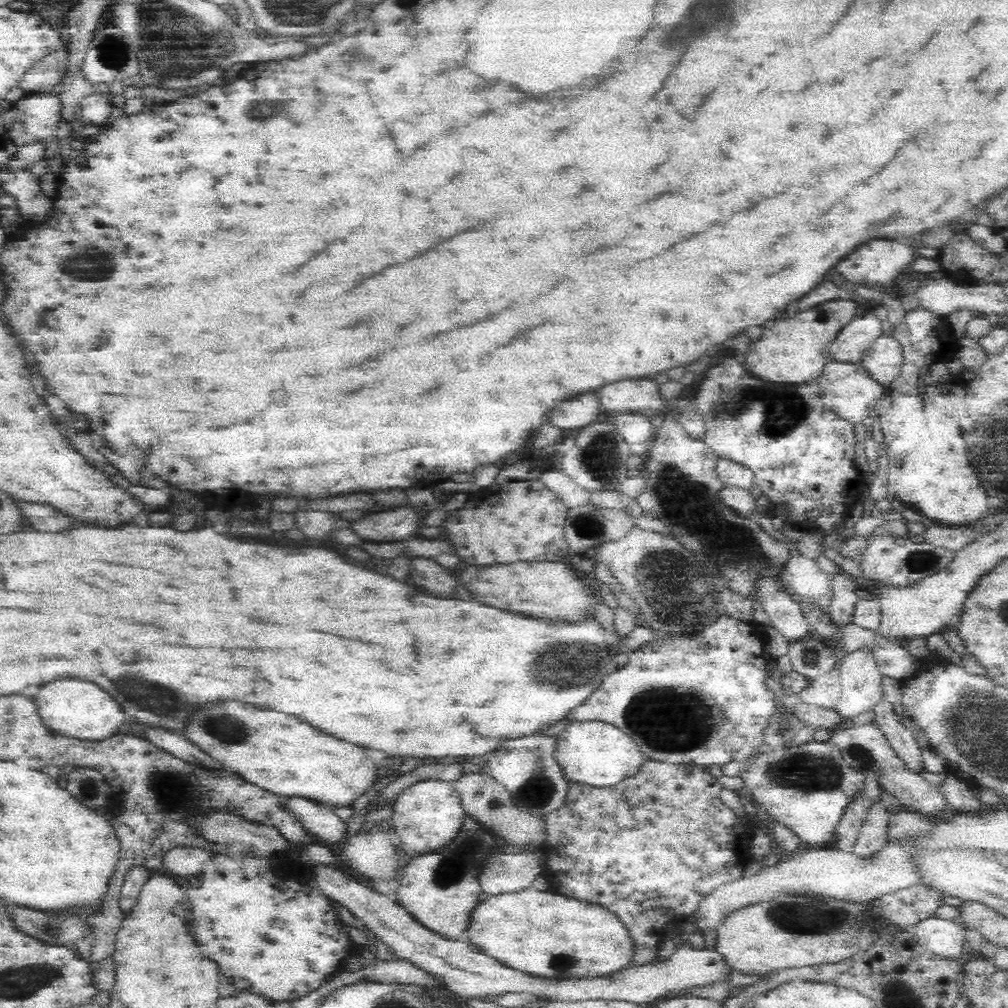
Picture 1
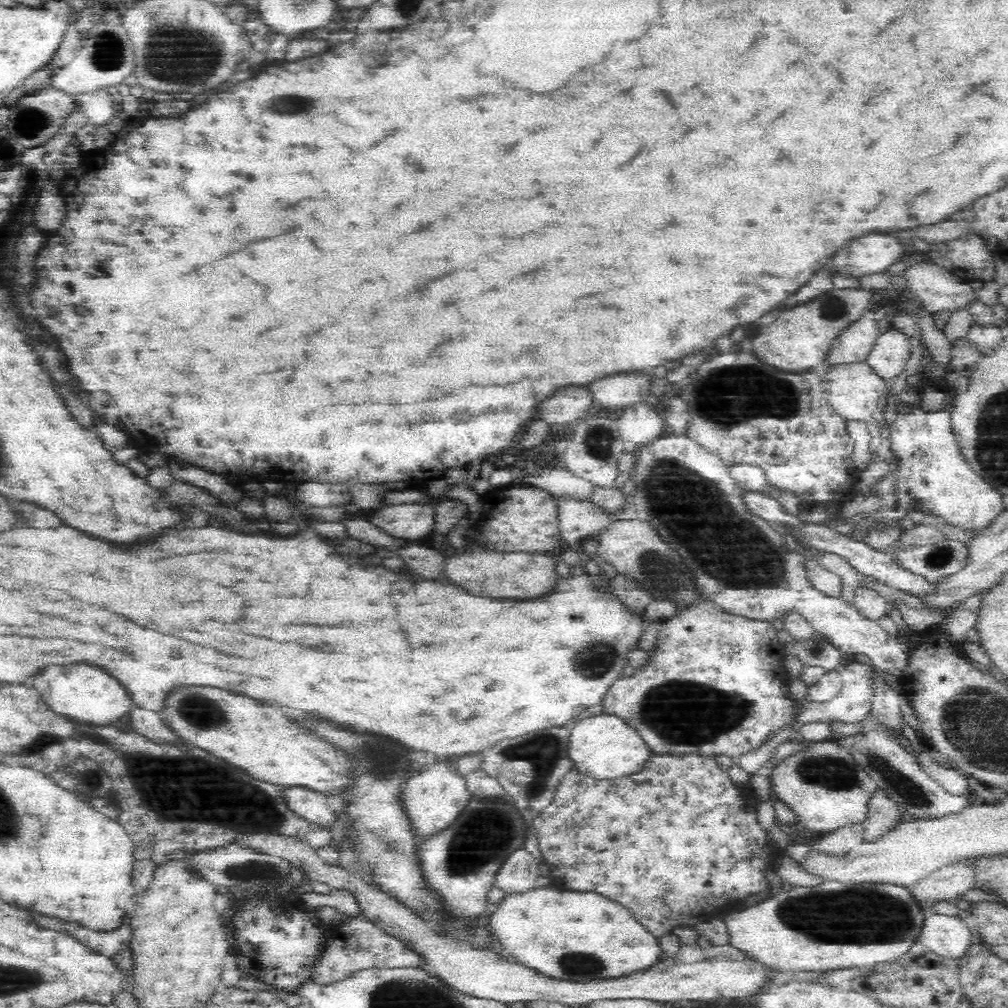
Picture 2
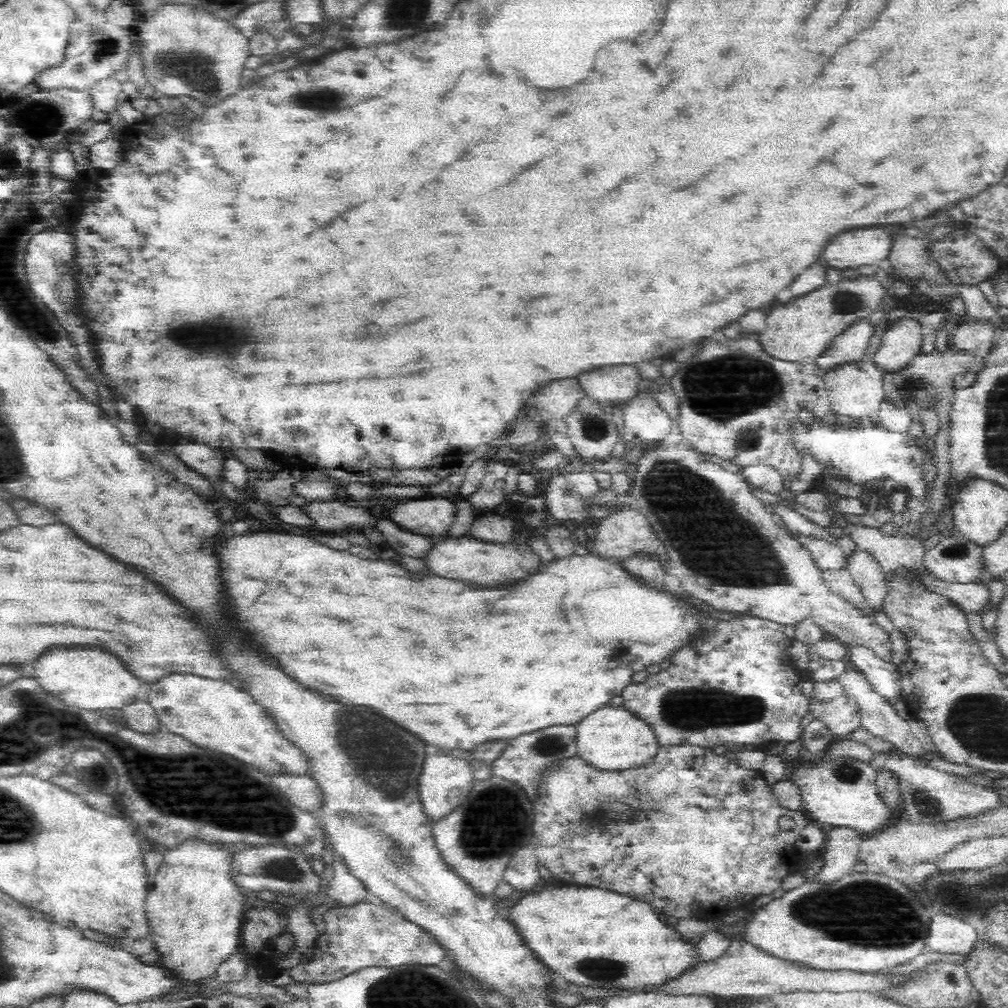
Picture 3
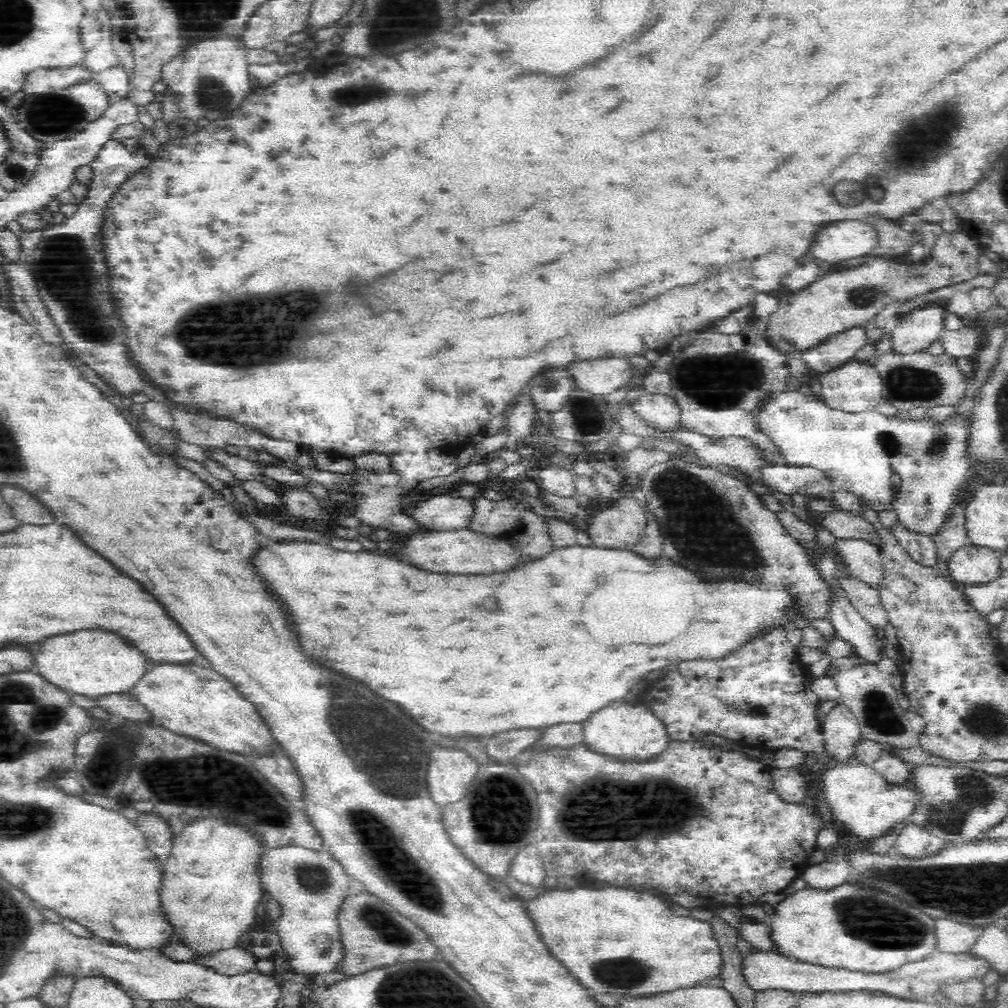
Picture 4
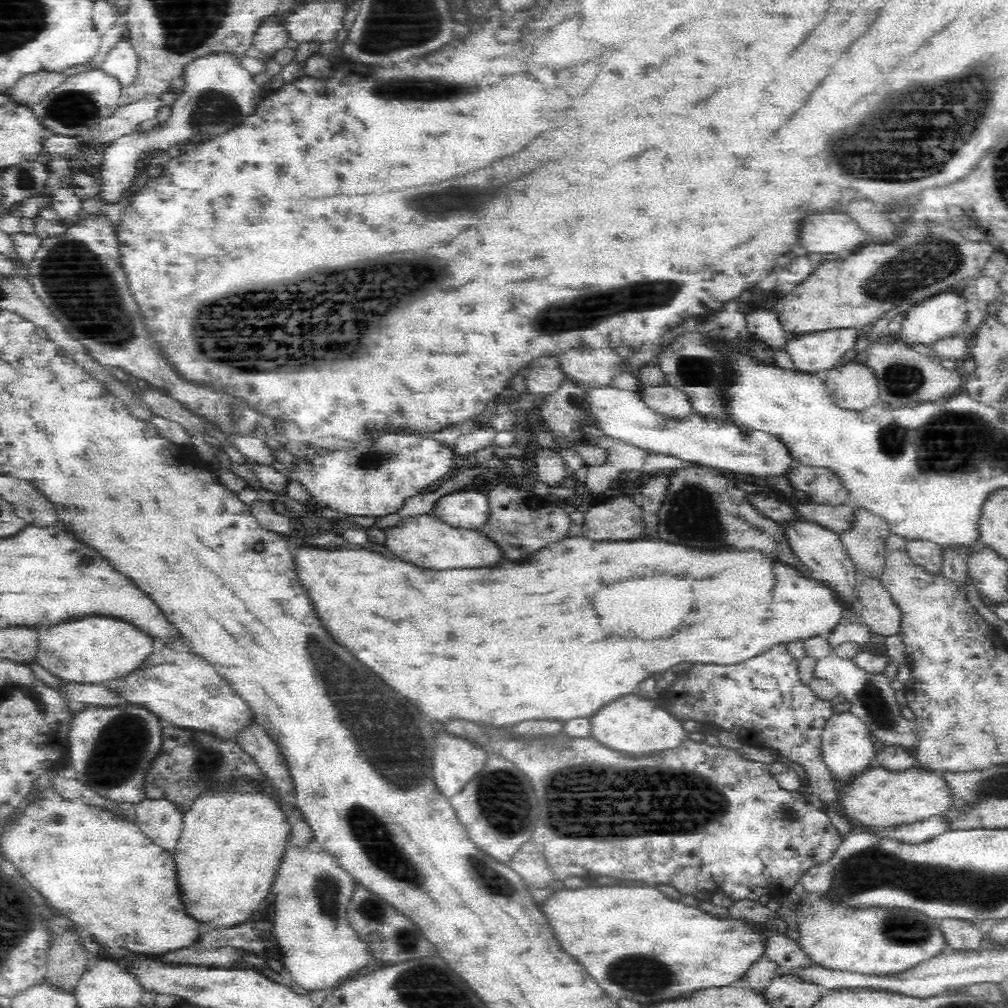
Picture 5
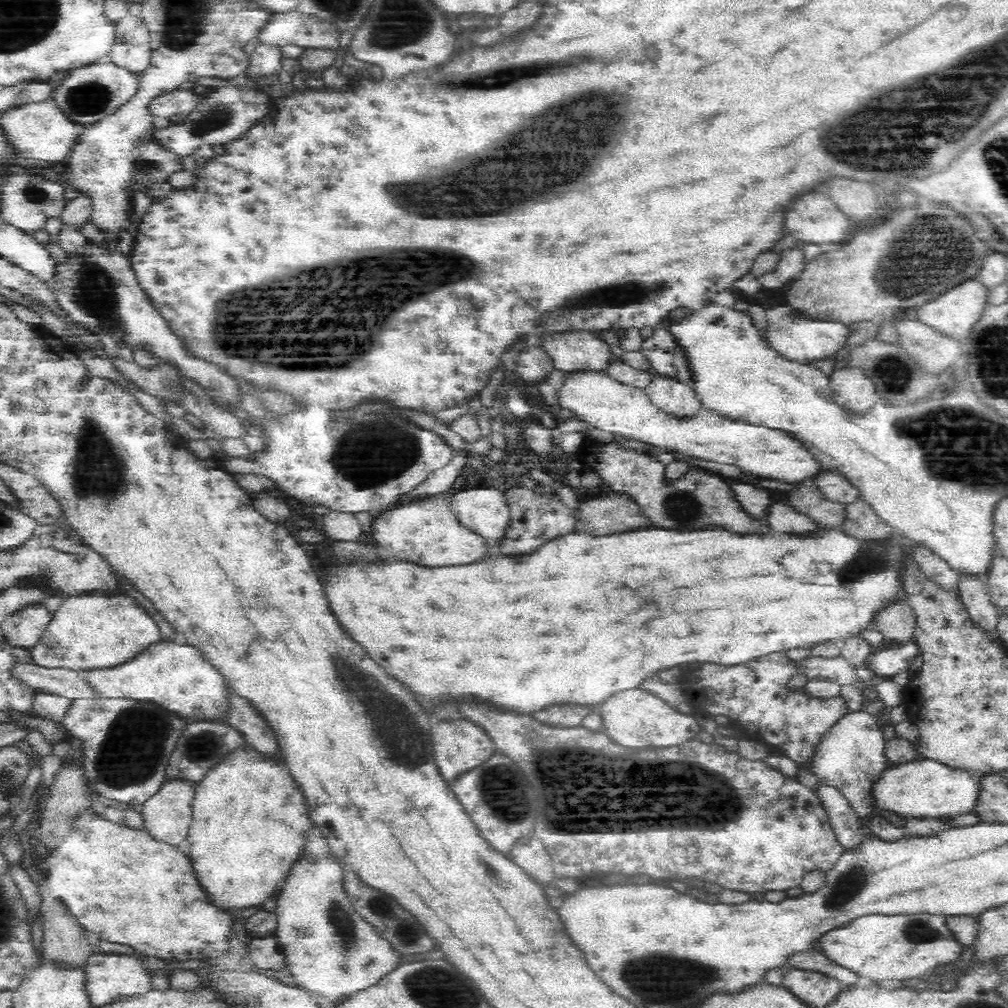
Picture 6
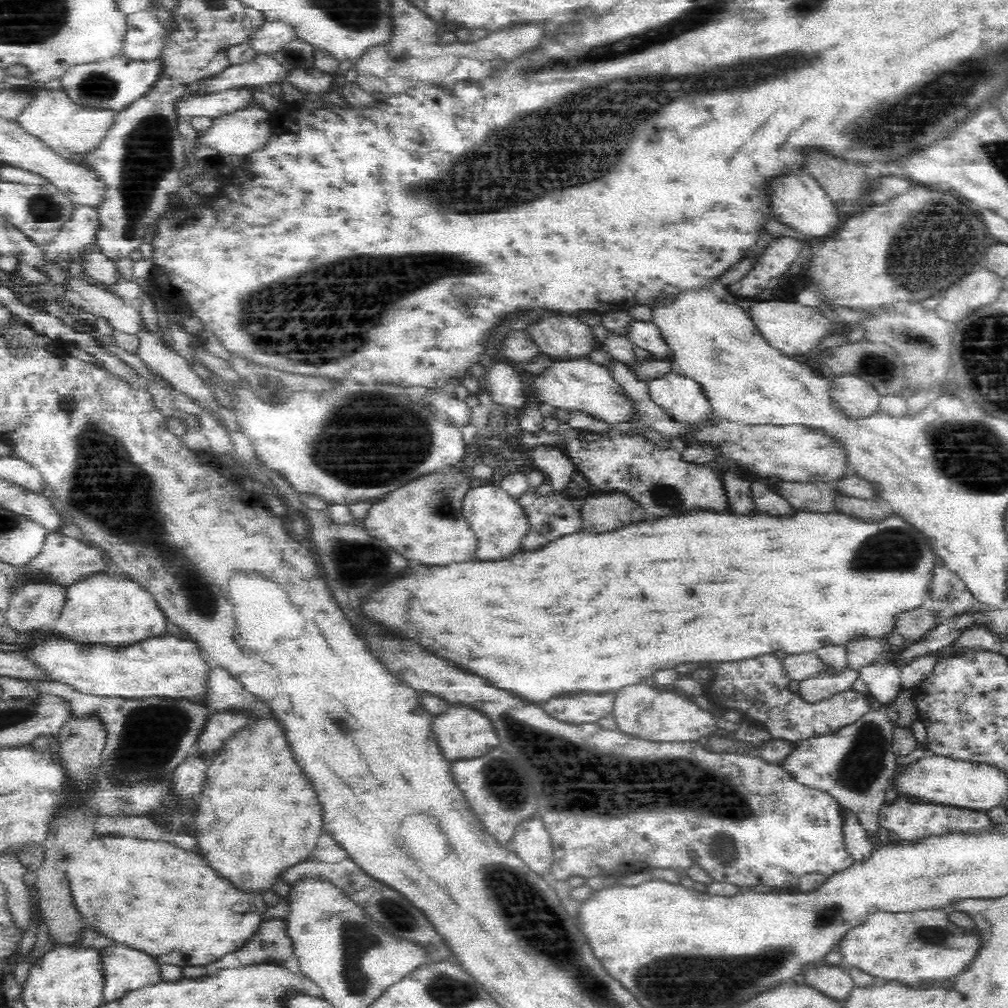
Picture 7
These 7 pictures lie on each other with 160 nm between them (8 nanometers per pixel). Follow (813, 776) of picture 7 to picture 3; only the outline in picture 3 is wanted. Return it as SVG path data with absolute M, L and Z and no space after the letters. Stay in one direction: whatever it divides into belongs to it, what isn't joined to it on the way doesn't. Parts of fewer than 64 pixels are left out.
M847 695L829 701L808 699L808 711L814 719L824 722L835 738L845 738L856 726L861 726L859 704Z

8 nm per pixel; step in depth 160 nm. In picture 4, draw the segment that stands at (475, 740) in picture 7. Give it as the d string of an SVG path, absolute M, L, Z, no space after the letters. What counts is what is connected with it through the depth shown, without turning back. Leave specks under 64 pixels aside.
M434 748L426 770L428 793L438 808L462 800L473 783L478 765L466 752Z

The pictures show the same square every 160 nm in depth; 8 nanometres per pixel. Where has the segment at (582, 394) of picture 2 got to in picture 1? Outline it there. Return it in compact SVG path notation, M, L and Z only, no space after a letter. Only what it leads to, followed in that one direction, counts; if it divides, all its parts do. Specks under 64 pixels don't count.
M586 393L576 400L562 402L562 408L550 416L550 422L561 429L575 432L606 417L597 393Z

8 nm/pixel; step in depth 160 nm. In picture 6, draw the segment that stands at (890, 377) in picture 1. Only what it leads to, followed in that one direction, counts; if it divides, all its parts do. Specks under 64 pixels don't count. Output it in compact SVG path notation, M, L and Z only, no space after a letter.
M968 279L962 284L956 285L956 288L951 288L934 300L925 302L917 307L918 323L934 329L934 331L947 337L952 337L955 340L966 341L968 334L973 329L973 326L980 320L985 305L987 304L986 297L988 290L984 289L978 281Z

